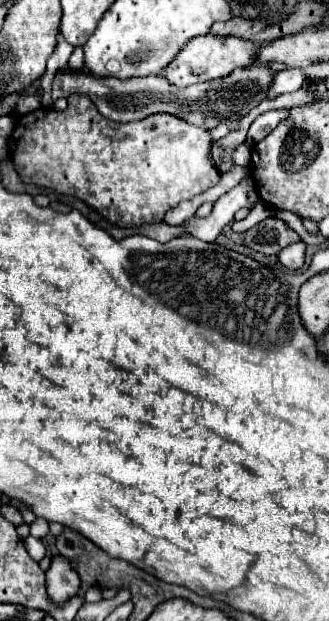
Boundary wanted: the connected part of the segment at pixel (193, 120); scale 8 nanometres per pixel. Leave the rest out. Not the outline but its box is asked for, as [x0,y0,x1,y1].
[52,64,272,130]

